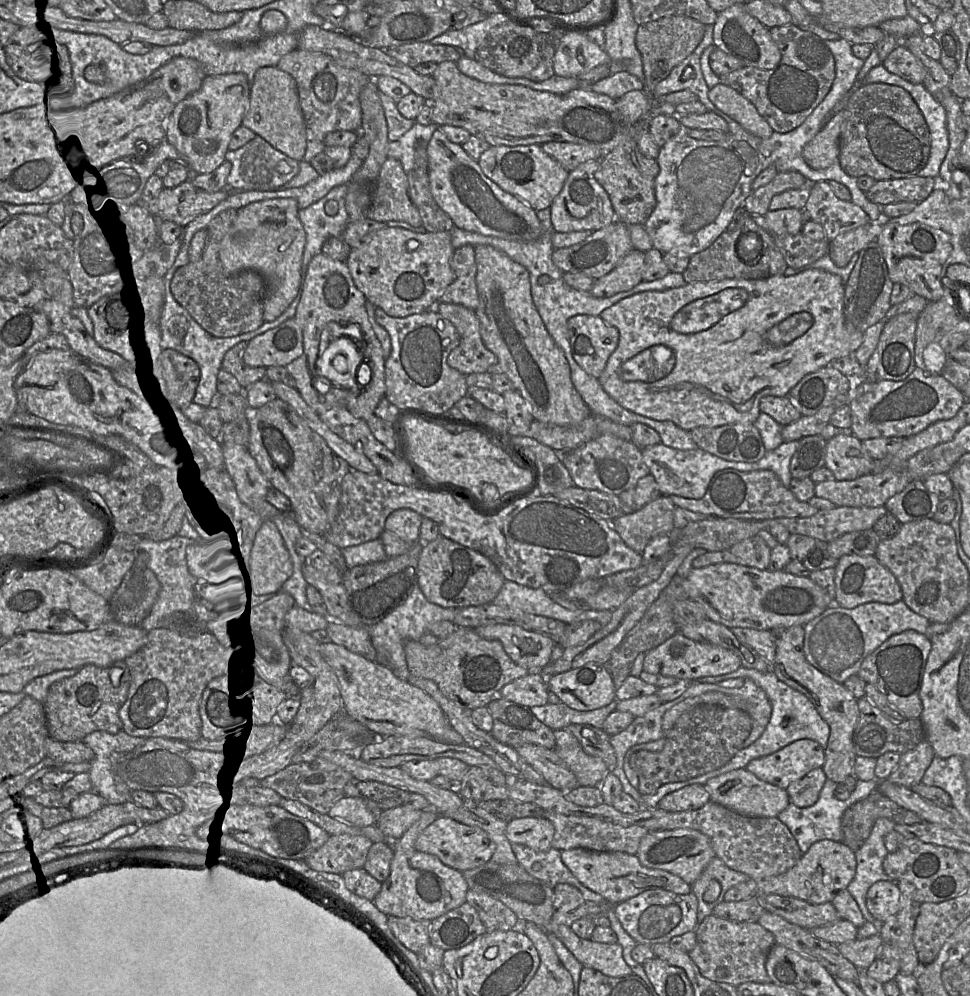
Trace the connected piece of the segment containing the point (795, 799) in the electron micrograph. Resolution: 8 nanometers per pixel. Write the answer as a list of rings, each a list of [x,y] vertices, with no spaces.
[[[816,768],[791,783],[786,789],[790,802],[800,808],[812,806],[817,802],[826,779],[823,768]]]

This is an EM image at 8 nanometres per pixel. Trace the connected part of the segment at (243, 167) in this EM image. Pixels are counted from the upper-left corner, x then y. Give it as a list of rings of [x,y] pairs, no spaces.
[[[256,135],[254,139],[237,150],[228,150],[225,161],[232,164],[227,177],[227,187],[232,191],[276,191],[284,189],[286,183],[299,172],[299,162],[280,152],[264,138]]]

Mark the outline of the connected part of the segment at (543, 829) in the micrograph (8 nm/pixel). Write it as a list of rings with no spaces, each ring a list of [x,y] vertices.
[[[524,817],[509,821],[505,830],[511,844],[522,844],[536,851],[550,849],[554,826],[545,817]]]

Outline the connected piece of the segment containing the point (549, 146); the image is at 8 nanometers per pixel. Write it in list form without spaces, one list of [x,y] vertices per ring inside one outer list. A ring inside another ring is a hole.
[[[550,141],[541,147],[568,171],[574,170],[588,160],[600,160],[603,156],[596,148],[568,142]]]

